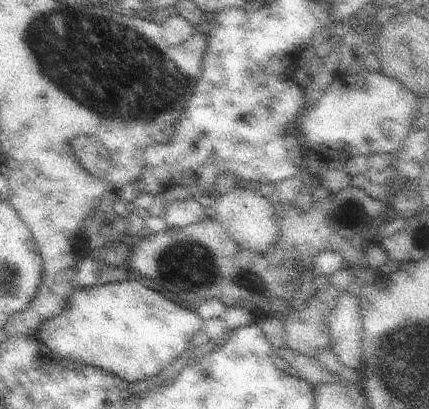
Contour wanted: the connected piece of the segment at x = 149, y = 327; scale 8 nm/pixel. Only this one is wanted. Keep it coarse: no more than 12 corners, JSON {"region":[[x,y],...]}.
{"region":[[131,278],[77,287],[35,336],[133,383],[205,330]]}

